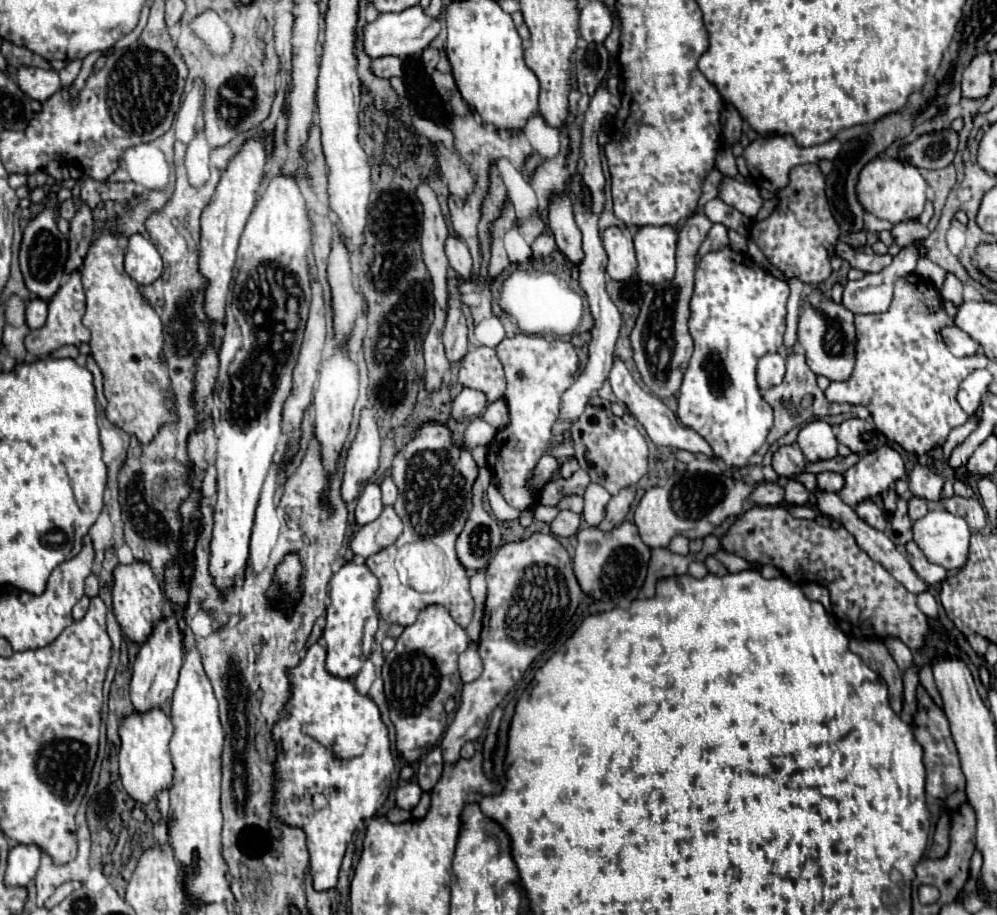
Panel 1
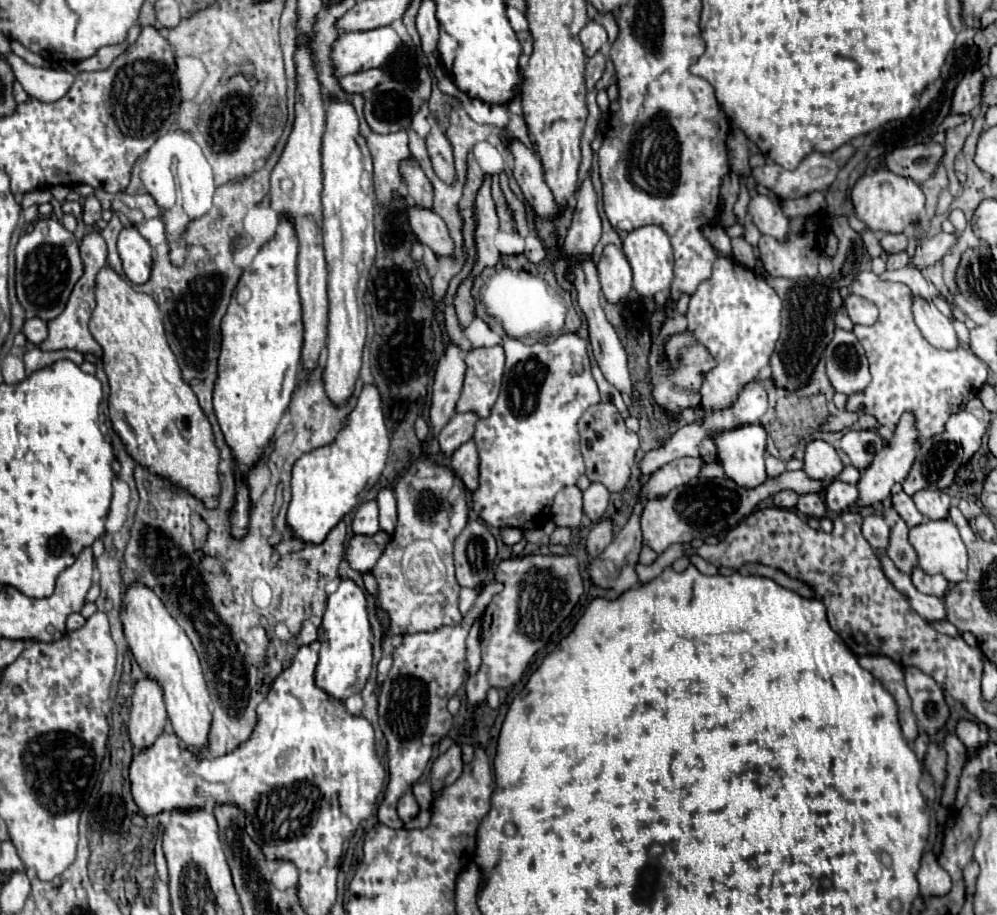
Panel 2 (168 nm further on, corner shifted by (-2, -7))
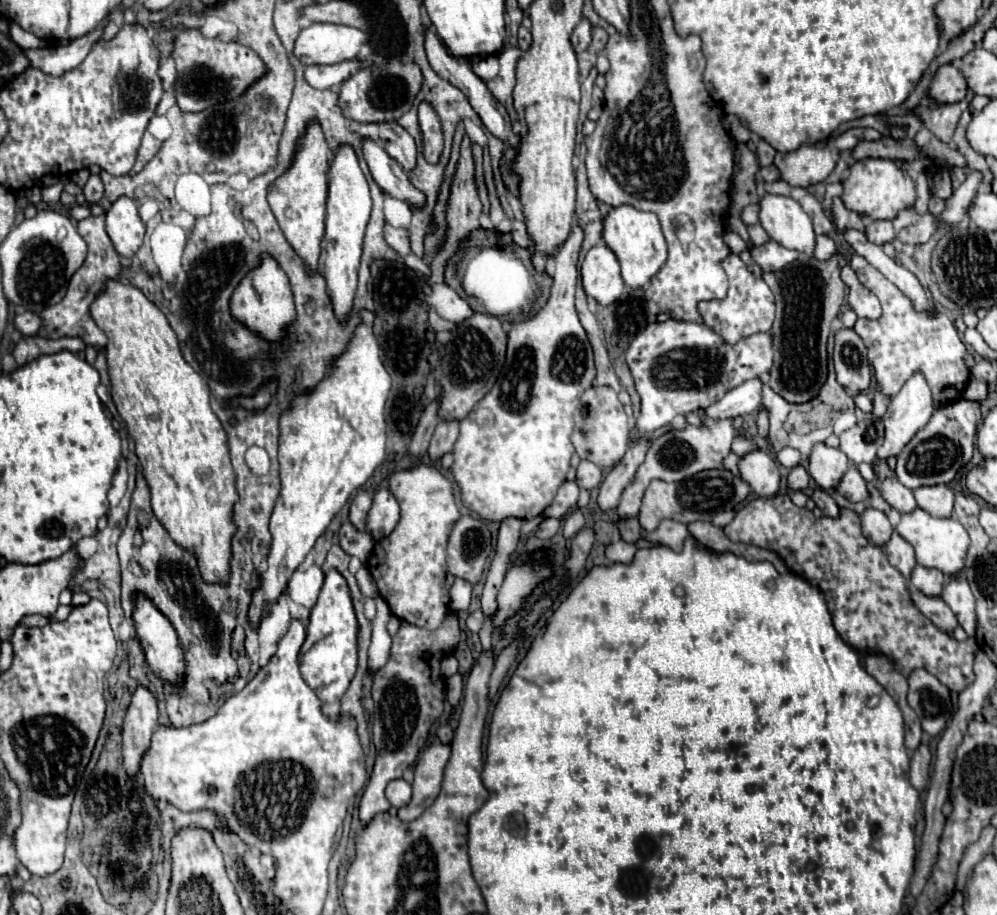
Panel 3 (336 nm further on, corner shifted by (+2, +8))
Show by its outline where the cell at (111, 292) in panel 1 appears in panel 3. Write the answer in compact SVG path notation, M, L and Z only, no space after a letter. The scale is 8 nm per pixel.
M106 280L104 290L90 306L90 314L108 338L110 394L136 444L136 456L152 492L156 518L180 546L196 552L204 580L226 582L230 540L236 532L230 518L236 486L226 432L210 408L208 386L182 358L176 334L164 312L136 286L122 280Z

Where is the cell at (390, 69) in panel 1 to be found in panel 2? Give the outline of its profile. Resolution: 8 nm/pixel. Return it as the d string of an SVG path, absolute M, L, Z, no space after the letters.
M368 69L368 71L360 71L354 75L346 75L342 79L338 79L340 89L346 93L368 93L372 91L382 79L382 71L380 69Z

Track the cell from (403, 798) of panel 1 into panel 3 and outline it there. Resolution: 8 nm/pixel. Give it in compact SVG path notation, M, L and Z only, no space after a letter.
M402 778L392 780L392 784L388 784L388 788L386 788L386 798L390 800L390 804L394 808L402 808L412 798L412 786Z

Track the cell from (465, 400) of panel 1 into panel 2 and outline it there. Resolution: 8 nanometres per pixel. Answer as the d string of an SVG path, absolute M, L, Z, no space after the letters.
M456 413L448 425L440 431L438 435L438 443L440 443L440 451L446 457L452 457L452 453L464 445L466 441L472 439L474 435L474 425L476 425L478 417L474 413Z

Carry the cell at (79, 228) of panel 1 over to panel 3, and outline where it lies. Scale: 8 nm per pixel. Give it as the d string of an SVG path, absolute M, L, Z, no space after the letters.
M92 174L92 176L88 178L88 182L86 182L86 186L84 186L84 196L86 196L86 202L88 202L88 204L96 204L96 202L102 200L102 196L104 196L104 186L102 186L100 176Z

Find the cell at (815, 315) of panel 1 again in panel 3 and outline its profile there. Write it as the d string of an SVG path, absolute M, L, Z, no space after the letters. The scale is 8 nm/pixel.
M840 328L834 336L834 368L838 382L850 392L862 392L872 380L866 346L854 328Z

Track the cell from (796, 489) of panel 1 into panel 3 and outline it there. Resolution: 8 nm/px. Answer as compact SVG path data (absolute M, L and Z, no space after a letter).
M814 490L812 492L812 500L816 502L816 506L826 514L826 516L838 516L838 506L836 506L836 502L832 500L832 496L826 492L826 490Z

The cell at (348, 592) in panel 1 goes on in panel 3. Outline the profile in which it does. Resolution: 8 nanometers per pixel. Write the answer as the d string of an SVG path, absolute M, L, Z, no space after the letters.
M330 570L326 574L320 598L310 612L308 636L300 650L300 672L306 684L316 692L316 696L330 704L344 696L356 674L358 662L358 620L352 606L350 590L344 576L338 570Z

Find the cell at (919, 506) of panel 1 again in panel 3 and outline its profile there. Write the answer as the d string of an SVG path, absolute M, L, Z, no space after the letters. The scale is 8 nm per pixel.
M890 476L882 482L882 496L892 508L896 508L902 514L916 510L916 500L912 490L906 488L896 476Z

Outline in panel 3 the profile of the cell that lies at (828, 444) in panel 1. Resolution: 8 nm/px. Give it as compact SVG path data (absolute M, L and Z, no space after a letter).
M824 442L814 444L810 452L808 472L822 490L836 488L836 484L840 482L840 476L848 470L848 466L850 462L840 448L830 448Z

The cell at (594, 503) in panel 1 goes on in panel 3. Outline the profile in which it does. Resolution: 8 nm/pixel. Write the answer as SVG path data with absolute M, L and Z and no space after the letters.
M582 460L580 466L578 466L578 476L576 476L576 484L580 488L586 488L586 490L594 490L600 486L600 482L604 480L604 474L602 470L592 464L590 460Z

